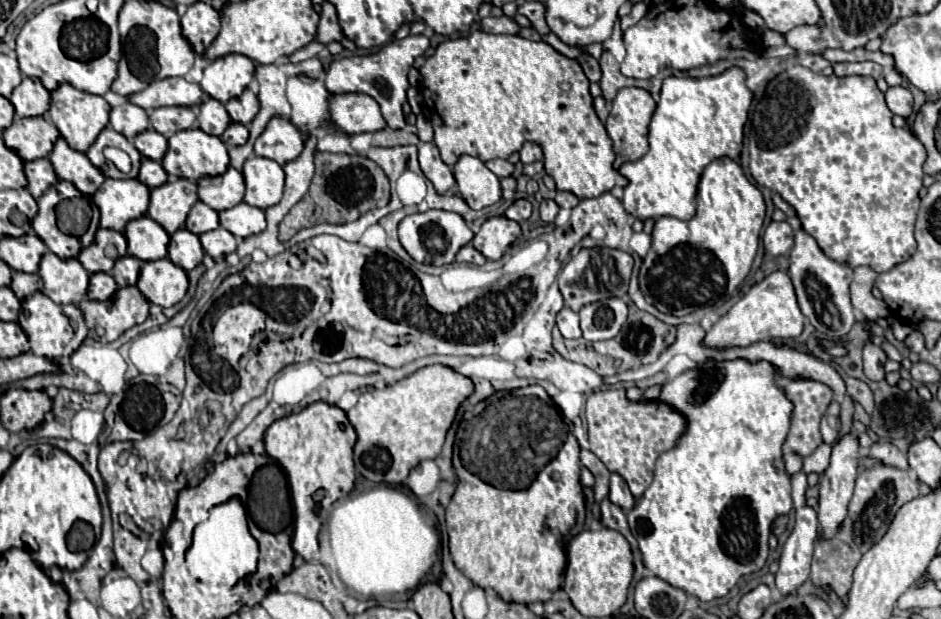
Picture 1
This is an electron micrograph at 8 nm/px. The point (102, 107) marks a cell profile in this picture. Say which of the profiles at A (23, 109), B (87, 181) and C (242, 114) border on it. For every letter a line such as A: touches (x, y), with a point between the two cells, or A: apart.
A: touches (49, 101)
B: touches (71, 147)
C: apart

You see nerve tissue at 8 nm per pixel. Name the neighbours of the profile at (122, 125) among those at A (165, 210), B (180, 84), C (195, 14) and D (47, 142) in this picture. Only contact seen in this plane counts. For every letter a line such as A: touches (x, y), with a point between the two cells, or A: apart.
A: apart
B: touches (136, 105)
C: apart
D: apart

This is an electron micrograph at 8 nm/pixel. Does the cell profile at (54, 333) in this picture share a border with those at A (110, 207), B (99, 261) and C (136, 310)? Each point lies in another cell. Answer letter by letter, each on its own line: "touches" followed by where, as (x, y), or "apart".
A: apart
B: apart
C: touches (83, 319)

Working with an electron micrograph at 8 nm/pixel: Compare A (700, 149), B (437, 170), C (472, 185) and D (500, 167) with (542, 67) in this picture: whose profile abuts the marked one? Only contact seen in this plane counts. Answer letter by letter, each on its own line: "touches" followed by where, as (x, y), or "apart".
A: touches (623, 176)
B: touches (440, 155)
C: touches (468, 155)
D: touches (496, 158)

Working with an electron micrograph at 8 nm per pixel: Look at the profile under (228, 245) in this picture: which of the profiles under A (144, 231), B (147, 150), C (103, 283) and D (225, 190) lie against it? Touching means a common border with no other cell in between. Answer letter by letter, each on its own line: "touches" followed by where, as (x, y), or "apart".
A: apart
B: apart
C: apart
D: apart

